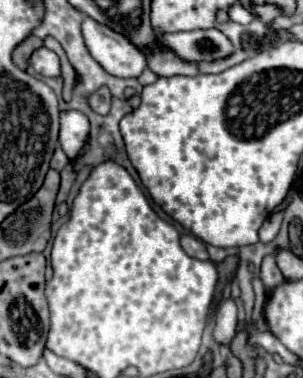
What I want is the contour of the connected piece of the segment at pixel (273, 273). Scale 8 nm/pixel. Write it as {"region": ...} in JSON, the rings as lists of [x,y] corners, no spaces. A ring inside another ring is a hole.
{"region":[[[276,249],[274,253],[270,253],[270,255],[266,255],[266,257],[262,259],[262,267],[260,267],[260,279],[262,279],[262,283],[264,283],[264,287],[266,287],[268,293],[270,293],[278,283],[284,281],[284,275],[280,273],[280,269],[278,269],[278,265],[276,265],[276,253],[278,253],[278,249]]]}

